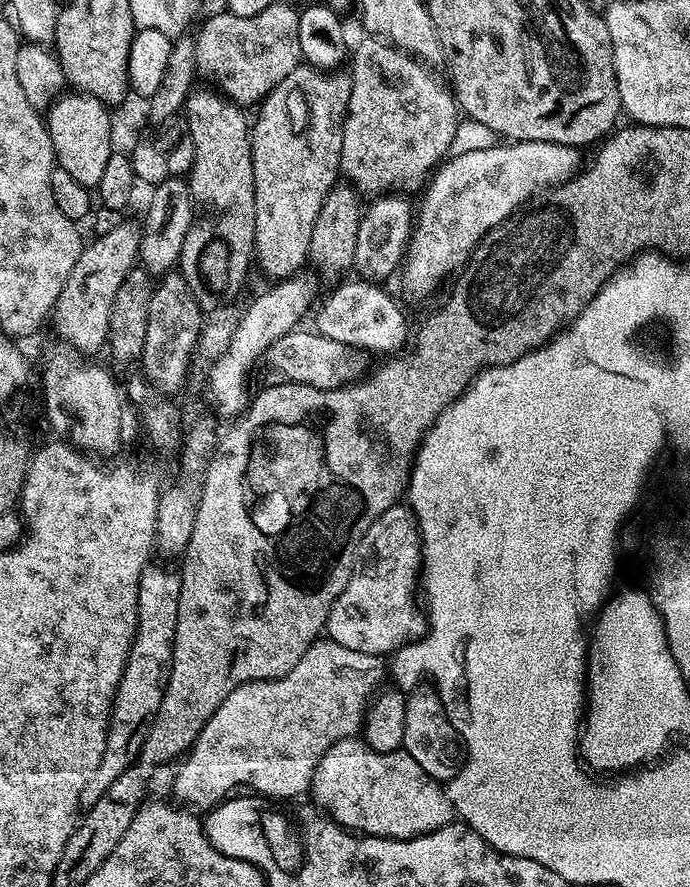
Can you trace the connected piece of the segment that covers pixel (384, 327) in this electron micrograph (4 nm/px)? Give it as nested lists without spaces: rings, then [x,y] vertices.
[[[355,278],[340,285],[319,305],[315,331],[348,348],[364,348],[372,352],[392,354],[401,351],[408,342],[410,328],[399,306],[370,280]]]

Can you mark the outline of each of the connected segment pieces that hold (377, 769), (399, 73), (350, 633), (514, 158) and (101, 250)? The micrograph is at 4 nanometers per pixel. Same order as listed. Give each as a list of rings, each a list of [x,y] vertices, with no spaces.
[[[349,738],[342,742],[334,742],[326,754],[318,762],[314,772],[310,796],[317,800],[319,807],[331,816],[337,824],[347,828],[349,832],[366,836],[382,836],[390,840],[409,840],[427,832],[438,830],[442,826],[453,823],[454,813],[448,793],[437,781],[410,758],[403,750],[380,753],[365,744],[363,739]]]
[[[364,38],[356,49],[351,49],[352,68],[350,75],[350,102],[342,130],[342,154],[340,170],[361,193],[382,194],[392,190],[395,184],[416,184],[423,181],[429,172],[447,155],[454,138],[458,105],[449,85],[431,72],[427,63],[407,53],[383,38]]]
[[[397,506],[386,510],[381,514],[374,523],[366,530],[366,534],[360,540],[358,555],[354,561],[352,576],[348,580],[346,590],[342,590],[342,594],[338,594],[338,598],[334,602],[334,606],[330,606],[330,614],[328,615],[328,623],[326,625],[327,639],[334,641],[338,646],[346,646],[346,650],[358,650],[358,654],[370,654],[371,656],[385,657],[387,654],[394,654],[397,649],[404,648],[405,645],[418,640],[426,631],[426,618],[420,611],[416,610],[414,604],[414,592],[418,590],[418,579],[422,574],[422,557],[420,555],[420,529],[416,527],[415,517],[411,511],[404,506]]]
[[[518,140],[499,142],[492,149],[472,150],[469,153],[445,159],[427,181],[428,190],[420,204],[420,214],[418,210],[418,230],[411,233],[410,243],[406,248],[405,268],[407,264],[408,266],[404,276],[409,294],[430,295],[446,276],[451,277],[467,264],[468,257],[491,228],[498,227],[505,218],[517,212],[526,201],[536,195],[538,190],[552,188],[553,185],[560,184],[563,180],[568,180],[575,175],[582,162],[580,152],[579,147],[571,144]]]
[[[124,220],[113,228],[108,228],[97,240],[83,245],[62,294],[58,294],[56,307],[52,309],[51,321],[56,322],[57,332],[85,354],[96,354],[100,347],[105,347],[110,326],[111,307],[114,296],[122,285],[123,279],[137,267],[140,254],[141,225],[132,220]]]

